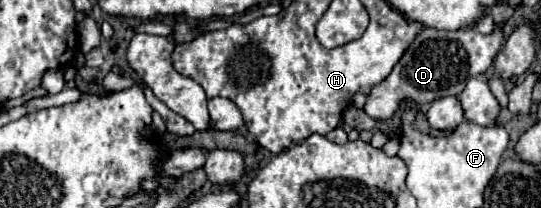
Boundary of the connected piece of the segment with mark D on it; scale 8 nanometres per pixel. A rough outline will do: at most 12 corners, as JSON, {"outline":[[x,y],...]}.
{"outline":[[507,20],[425,28],[363,110],[387,120],[401,100],[461,94],[491,68]]}

